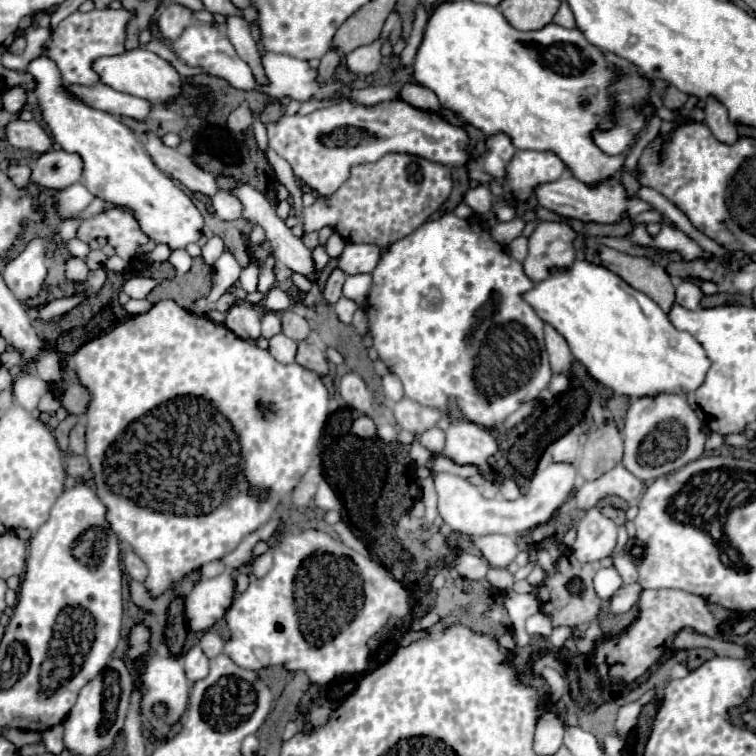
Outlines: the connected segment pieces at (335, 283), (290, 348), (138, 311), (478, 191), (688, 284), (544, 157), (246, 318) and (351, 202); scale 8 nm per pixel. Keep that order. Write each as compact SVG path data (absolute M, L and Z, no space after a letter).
M335 269L329 275L329 279L327 279L327 283L325 283L323 291L321 291L325 305L335 305L339 301L339 297L343 295L343 283L345 283L345 273Z
M277 333L269 339L269 353L279 361L279 363L293 363L295 361L295 351L297 343L283 333Z
M131 299L131 301L125 305L125 311L127 311L129 315L143 315L143 313L147 313L151 307L153 307L153 305L151 305L147 299L141 299L141 301Z
M477 185L477 187L471 187L465 197L463 197L463 203L469 205L475 213L489 213L491 211L491 203L493 203L493 195L489 191L487 185Z
M685 279L677 285L677 303L685 309L697 309L699 307L699 301L703 297L703 291L699 287L697 281L691 281L691 279Z
M517 151L507 165L507 185L517 199L527 199L537 185L557 181L567 171L567 165L551 151Z
M247 301L235 303L225 317L225 327L231 329L241 339L257 339L261 335L259 313Z
M389 153L377 163L355 165L349 179L331 195L321 195L303 211L303 231L331 227L347 243L389 247L423 225L449 197L453 187L449 167L419 155Z

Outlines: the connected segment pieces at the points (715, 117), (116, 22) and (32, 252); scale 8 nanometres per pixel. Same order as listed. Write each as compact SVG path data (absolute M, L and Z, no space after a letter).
M707 97L705 99L705 123L709 125L711 133L723 141L723 143L733 143L737 141L737 129L735 125L729 121L727 117L727 109L721 101L717 101L715 97Z
M95 9L89 13L75 11L69 17L61 21L61 25L53 31L51 41L47 45L49 57L57 61L57 67L61 69L61 77L69 81L69 85L93 85L99 81L97 73L91 69L91 61L101 55L117 55L123 53L123 41L125 41L125 23L129 21L131 13L121 9Z
M33 239L23 253L15 259L7 261L3 269L5 285L19 301L33 299L41 293L45 277L47 277L47 263L45 263L45 241Z

